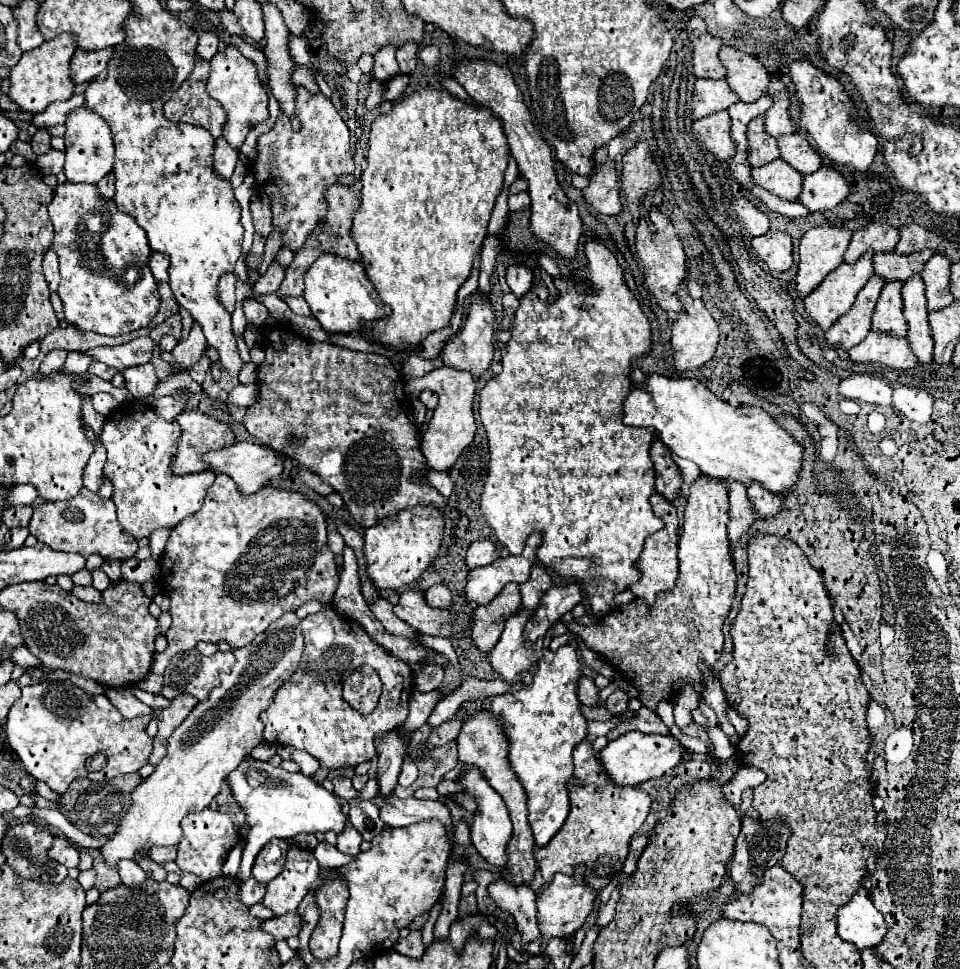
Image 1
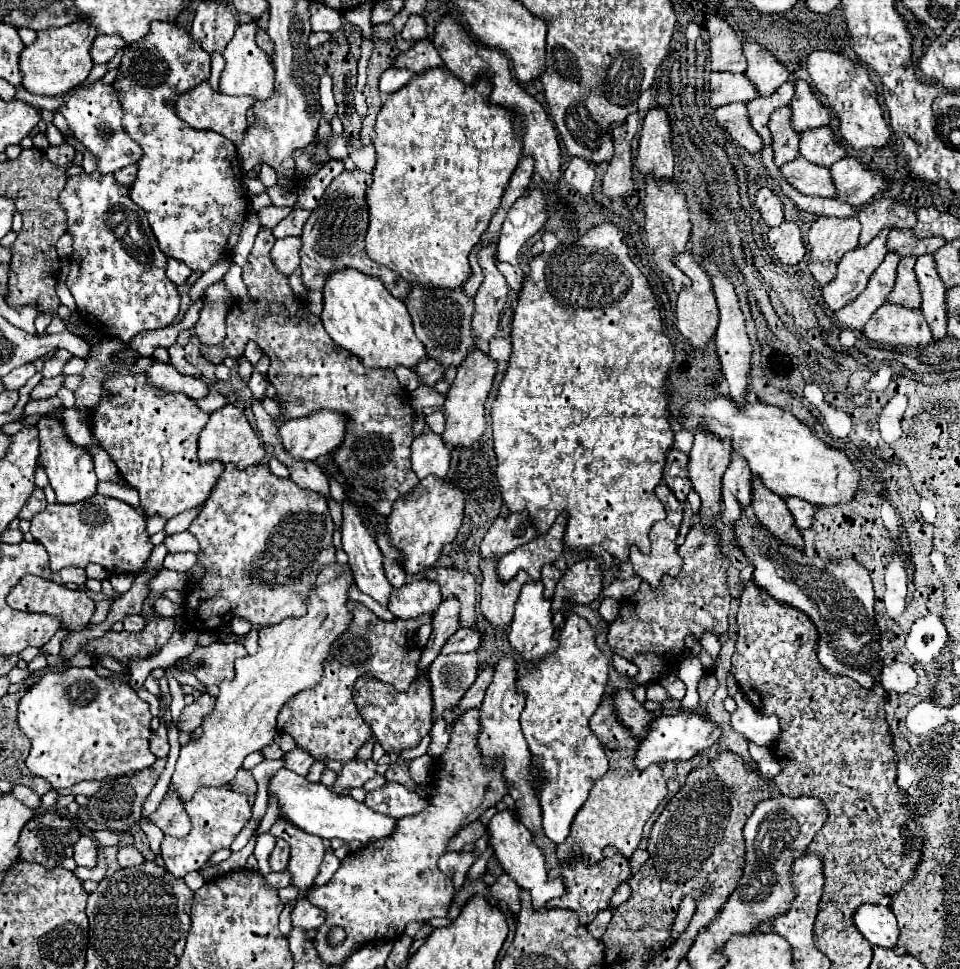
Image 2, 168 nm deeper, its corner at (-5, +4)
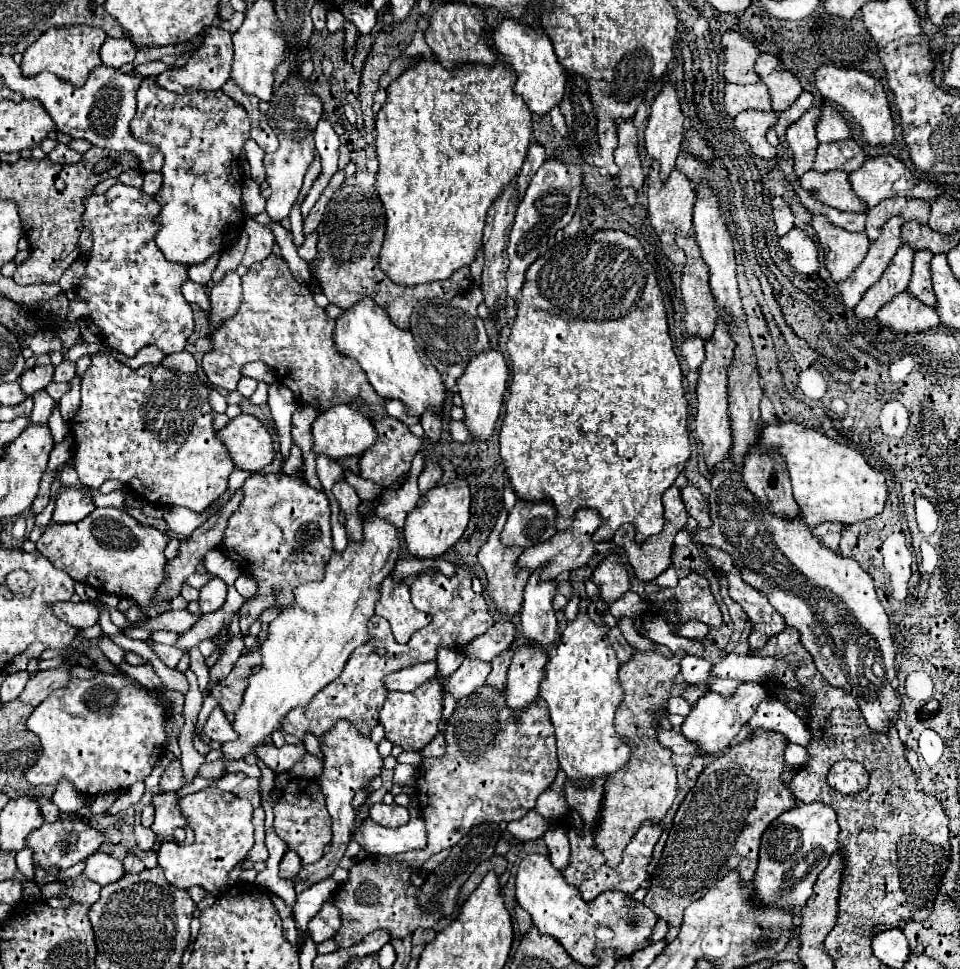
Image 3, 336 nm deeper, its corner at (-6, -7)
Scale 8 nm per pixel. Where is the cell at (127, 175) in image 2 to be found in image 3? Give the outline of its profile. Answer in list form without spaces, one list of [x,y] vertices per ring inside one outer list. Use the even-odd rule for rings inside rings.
[[[144,173],[144,183],[142,183],[141,190],[148,195],[156,193],[162,185],[162,175],[160,173]]]

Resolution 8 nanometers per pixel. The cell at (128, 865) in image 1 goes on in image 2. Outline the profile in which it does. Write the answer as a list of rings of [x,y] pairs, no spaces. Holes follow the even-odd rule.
[[[121,846],[117,858],[119,858],[121,868],[125,868],[125,866],[137,866],[137,864],[145,862],[145,858],[141,856],[141,852],[135,846]]]

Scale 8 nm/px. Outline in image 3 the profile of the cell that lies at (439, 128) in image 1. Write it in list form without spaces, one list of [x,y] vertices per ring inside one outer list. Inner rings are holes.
[[[418,61],[410,69],[406,69],[396,81],[388,87],[388,101],[376,115],[376,155],[380,161],[380,169],[376,173],[376,193],[380,195],[380,201],[386,211],[386,233],[384,243],[380,249],[380,269],[396,283],[400,285],[422,285],[428,281],[442,281],[450,279],[454,271],[458,271],[464,265],[472,265],[476,259],[478,249],[482,247],[482,229],[486,223],[486,211],[490,205],[504,193],[504,187],[518,175],[518,169],[524,163],[526,151],[530,147],[532,137],[532,117],[530,109],[522,101],[520,95],[514,93],[514,81],[516,75],[512,69],[498,63],[496,67],[484,67],[484,65],[464,65],[456,69],[444,69],[438,61]]]

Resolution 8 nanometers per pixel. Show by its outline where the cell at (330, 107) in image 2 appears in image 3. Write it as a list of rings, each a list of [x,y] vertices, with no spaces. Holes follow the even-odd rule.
[[[322,119],[318,123],[316,135],[314,135],[314,143],[316,143],[316,151],[320,153],[322,159],[322,173],[318,175],[318,179],[314,181],[310,193],[306,195],[304,203],[302,203],[302,215],[308,215],[310,207],[318,201],[320,193],[324,191],[326,183],[332,179],[332,175],[338,171],[338,147],[340,147],[340,139],[332,127],[332,123],[328,119]]]

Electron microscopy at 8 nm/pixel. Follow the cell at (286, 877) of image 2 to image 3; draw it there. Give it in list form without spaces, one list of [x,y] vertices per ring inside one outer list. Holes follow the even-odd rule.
[[[338,721],[336,727],[324,737],[324,743],[320,745],[322,753],[324,753],[324,773],[320,777],[320,789],[324,793],[326,799],[326,807],[328,813],[332,817],[332,851],[328,855],[324,855],[318,863],[312,863],[308,867],[304,867],[292,881],[308,881],[308,883],[318,883],[326,877],[330,877],[334,873],[334,869],[338,867],[338,861],[344,857],[346,845],[350,841],[350,831],[356,819],[356,809],[352,807],[352,799],[354,795],[364,789],[374,777],[380,775],[382,771],[382,757],[378,755],[376,745],[370,741],[370,737],[362,737],[348,721]]]

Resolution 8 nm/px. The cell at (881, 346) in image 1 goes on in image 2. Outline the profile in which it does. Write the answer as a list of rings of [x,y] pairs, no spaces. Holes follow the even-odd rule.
[[[885,302],[865,324],[863,334],[883,344],[923,346],[933,340],[931,328],[919,308]]]

